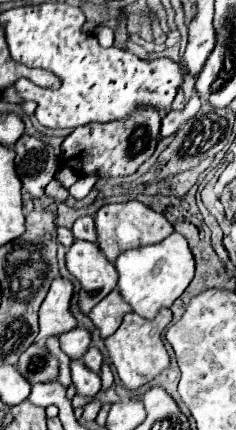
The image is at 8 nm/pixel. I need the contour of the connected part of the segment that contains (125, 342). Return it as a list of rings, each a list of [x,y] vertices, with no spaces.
[[[168,308],[160,310],[156,314],[156,318],[152,318],[152,320],[144,320],[138,314],[126,314],[120,328],[112,336],[108,336],[104,340],[110,366],[112,366],[112,370],[116,374],[116,378],[120,380],[120,384],[126,390],[130,390],[130,392],[138,390],[140,386],[148,384],[162,370],[168,368],[170,356],[168,356],[164,344],[162,344],[162,330],[170,324],[170,320],[172,320],[172,312]]]

